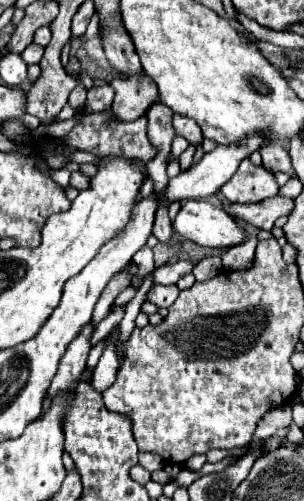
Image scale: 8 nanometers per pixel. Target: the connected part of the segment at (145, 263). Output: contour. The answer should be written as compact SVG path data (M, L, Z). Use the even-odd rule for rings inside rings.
M145 245L136 252L132 260L137 264L138 272L133 277L130 286L139 289L144 278L155 269L153 251Z

